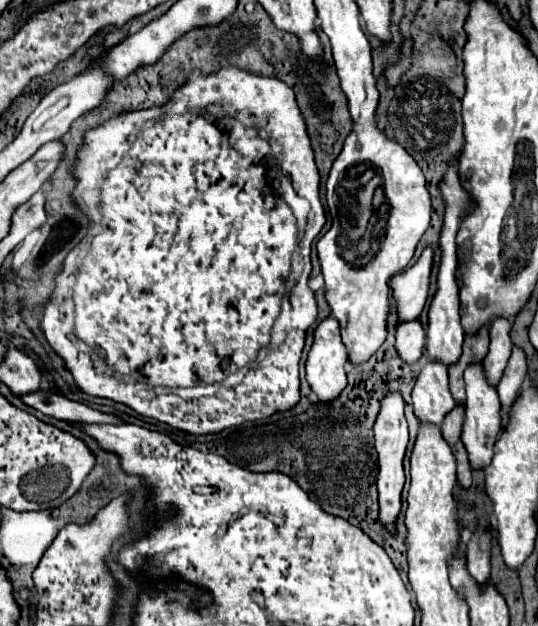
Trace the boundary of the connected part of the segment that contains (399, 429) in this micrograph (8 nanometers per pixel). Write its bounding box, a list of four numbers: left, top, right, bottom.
[374,393,408,535]

